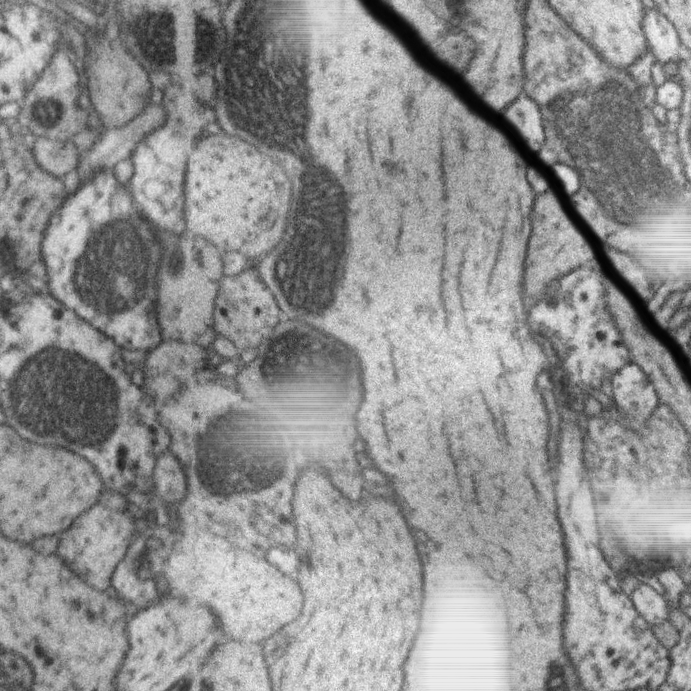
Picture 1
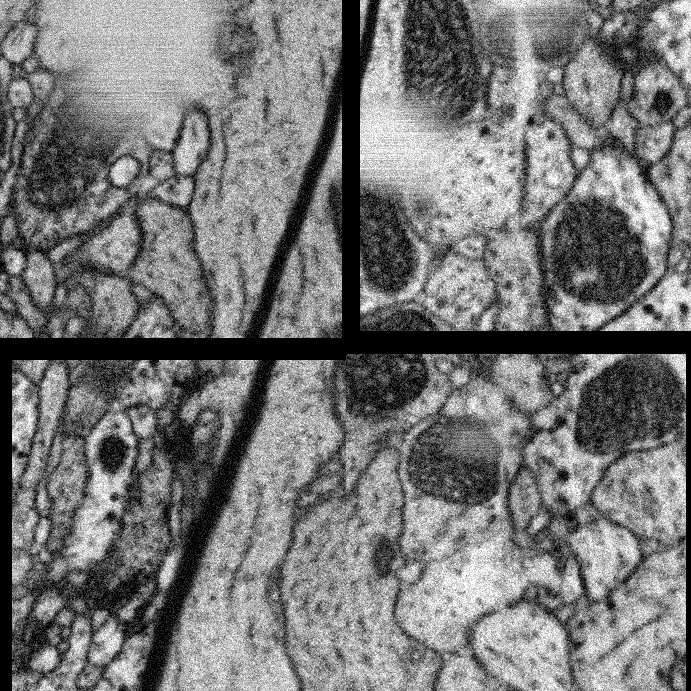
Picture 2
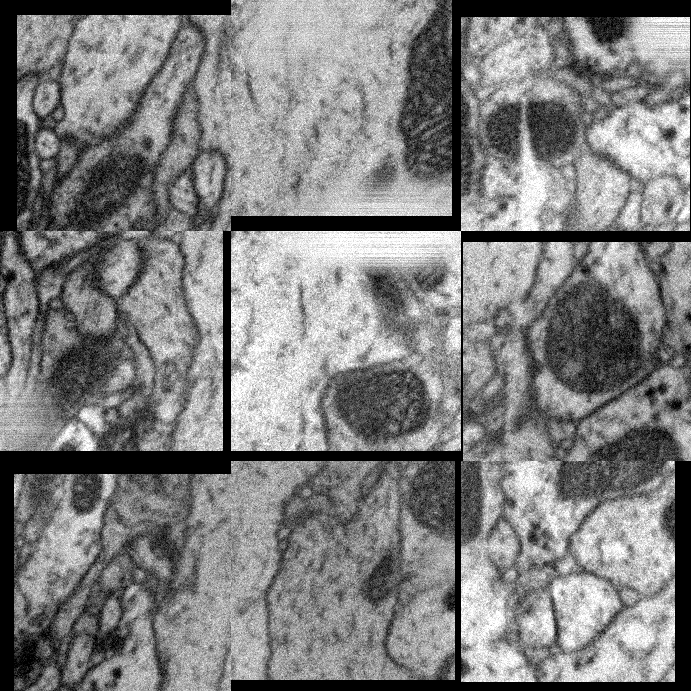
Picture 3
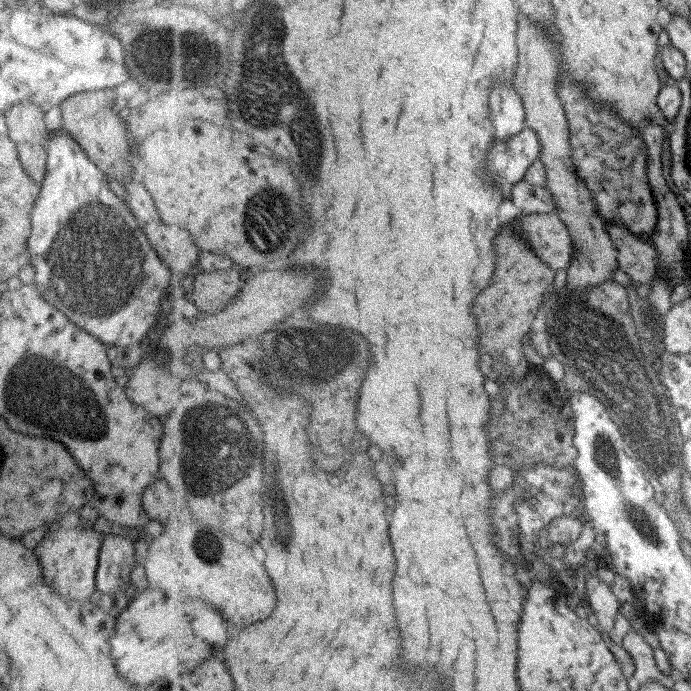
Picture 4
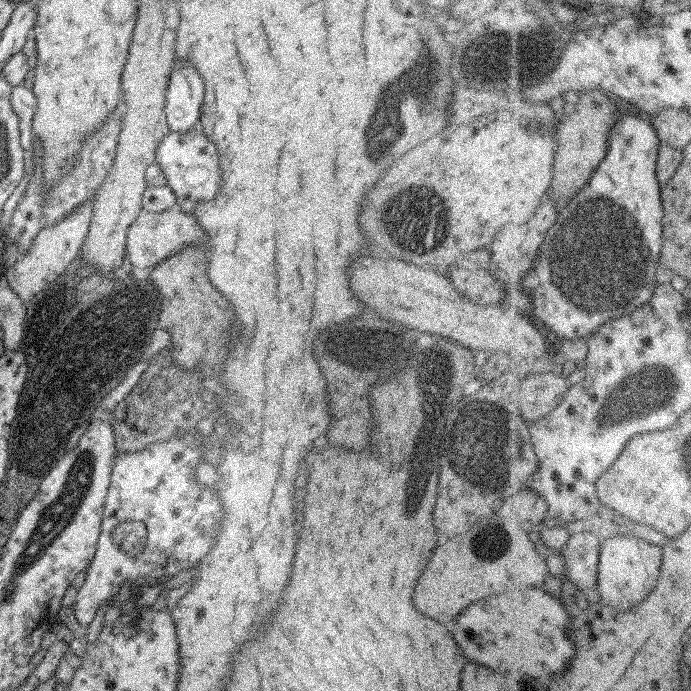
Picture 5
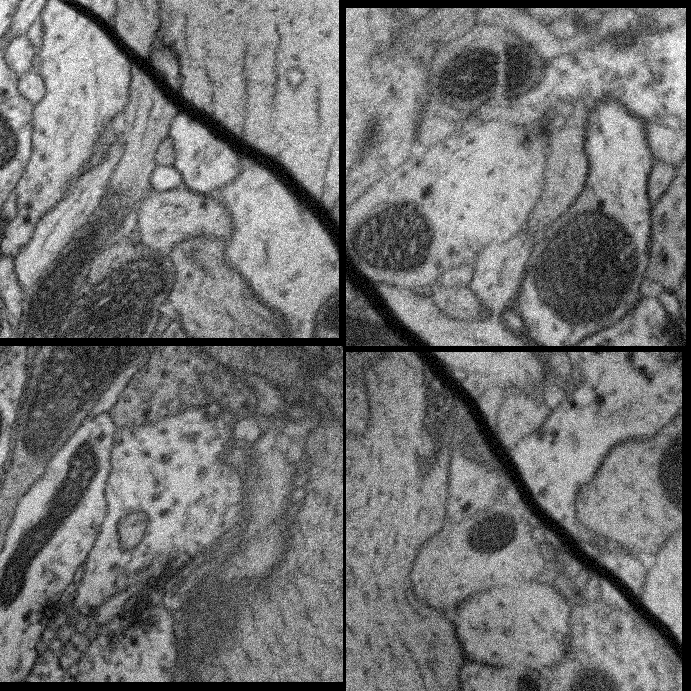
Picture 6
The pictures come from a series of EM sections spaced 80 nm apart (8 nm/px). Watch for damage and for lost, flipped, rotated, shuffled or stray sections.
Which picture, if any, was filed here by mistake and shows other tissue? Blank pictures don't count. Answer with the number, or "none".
none

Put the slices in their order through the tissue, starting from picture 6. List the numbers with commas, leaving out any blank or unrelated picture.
6, 5, 4, 3, 2, 1

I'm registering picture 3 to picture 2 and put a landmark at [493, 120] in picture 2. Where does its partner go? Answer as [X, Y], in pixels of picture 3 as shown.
[495, 211]

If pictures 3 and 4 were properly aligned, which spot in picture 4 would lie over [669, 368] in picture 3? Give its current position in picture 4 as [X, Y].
[20, 290]

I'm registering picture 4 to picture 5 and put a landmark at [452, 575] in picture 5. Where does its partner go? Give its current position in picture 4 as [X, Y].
[238, 575]

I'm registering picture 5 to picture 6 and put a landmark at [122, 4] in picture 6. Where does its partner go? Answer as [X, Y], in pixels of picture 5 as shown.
[142, 0]

